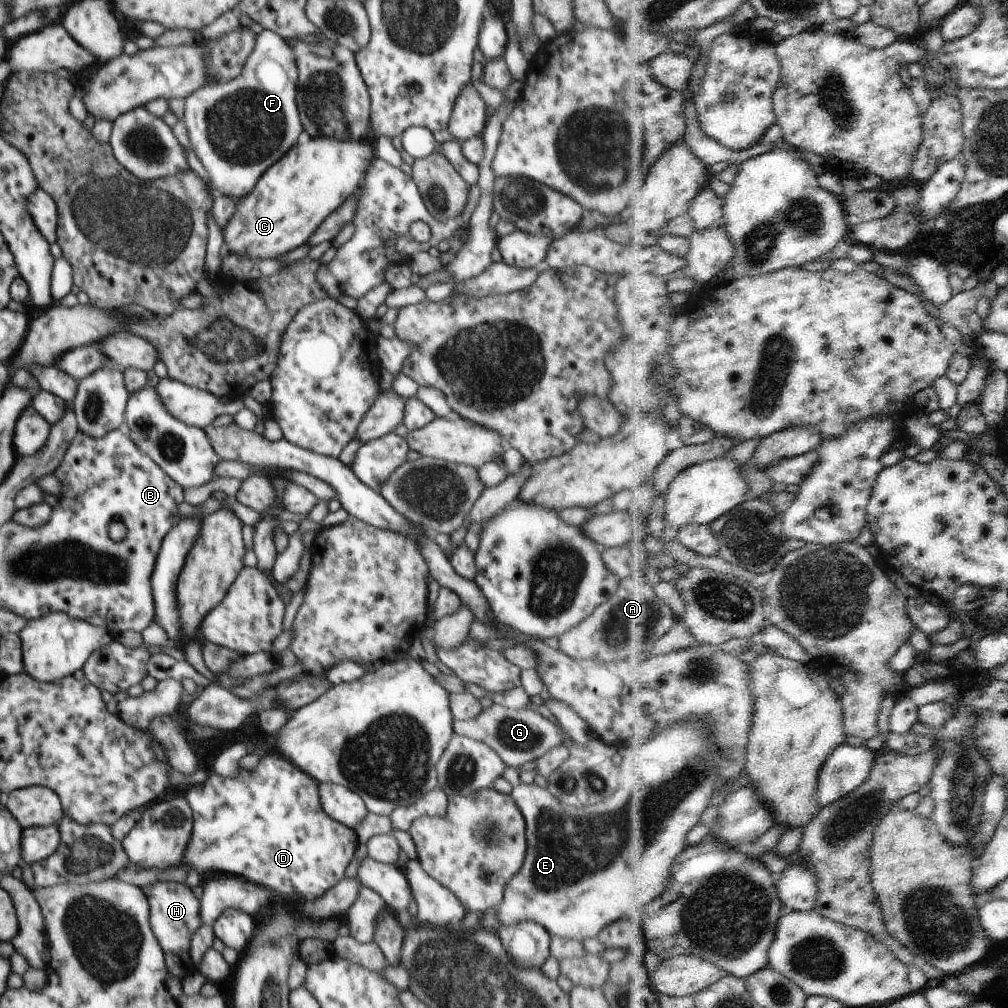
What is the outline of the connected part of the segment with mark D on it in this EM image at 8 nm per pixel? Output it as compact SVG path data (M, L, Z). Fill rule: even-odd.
M270 750L266 754L268 756L260 760L252 774L242 770L234 780L212 774L204 784L192 786L188 790L188 802L194 810L194 832L184 852L182 866L162 870L143 869L141 866L128 864L113 878L142 889L159 882L185 883L188 870L196 870L200 876L220 872L224 875L242 876L282 896L298 896L296 902L314 900L336 886L344 878L359 846L357 832L326 814L320 802L319 783L315 778L300 770L276 750Z

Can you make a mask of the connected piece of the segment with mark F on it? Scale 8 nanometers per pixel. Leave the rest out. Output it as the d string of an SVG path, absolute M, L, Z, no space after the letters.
M265 29L257 34L254 50L236 78L197 88L185 98L182 121L188 129L192 151L206 167L216 192L231 196L236 204L257 185L266 169L290 150L290 144L294 146L294 142L298 142L298 136L302 134L296 102L298 75L297 56L292 47L276 31Z

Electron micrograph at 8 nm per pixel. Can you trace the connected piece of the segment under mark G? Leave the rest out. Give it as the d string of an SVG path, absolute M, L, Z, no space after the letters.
M494 703L490 708L483 708L476 718L459 721L453 720L453 731L460 736L465 736L488 746L491 746L508 767L517 768L526 762L536 761L545 755L550 749L559 744L564 745L563 740L569 737L562 728L532 709L511 709Z

